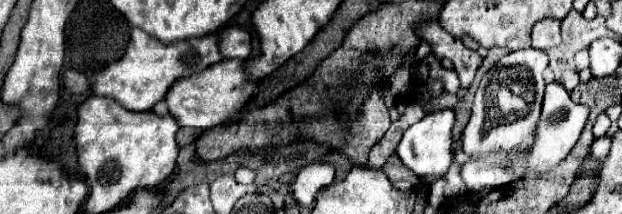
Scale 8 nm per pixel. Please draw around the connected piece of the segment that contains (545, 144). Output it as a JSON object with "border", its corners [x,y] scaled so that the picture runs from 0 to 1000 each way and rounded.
{"border":[[[887,383],[878,402],[878,439],[875,439],[875,486],[871,486],[871,533],[859,617],[859,673],[855,692],[849,692],[849,710],[830,710],[826,738],[814,729],[810,710],[797,710],[788,729],[775,729],[765,748],[756,748],[743,776],[743,841],[749,850],[752,888],[759,897],[772,897],[772,888],[788,888],[788,879],[801,879],[801,869],[817,869],[826,860],[852,813],[871,822],[884,794],[891,794],[907,738],[910,720],[916,720],[916,701],[923,692],[939,579],[945,551],[945,505],[936,486],[923,486],[913,421],[897,393]]]}

